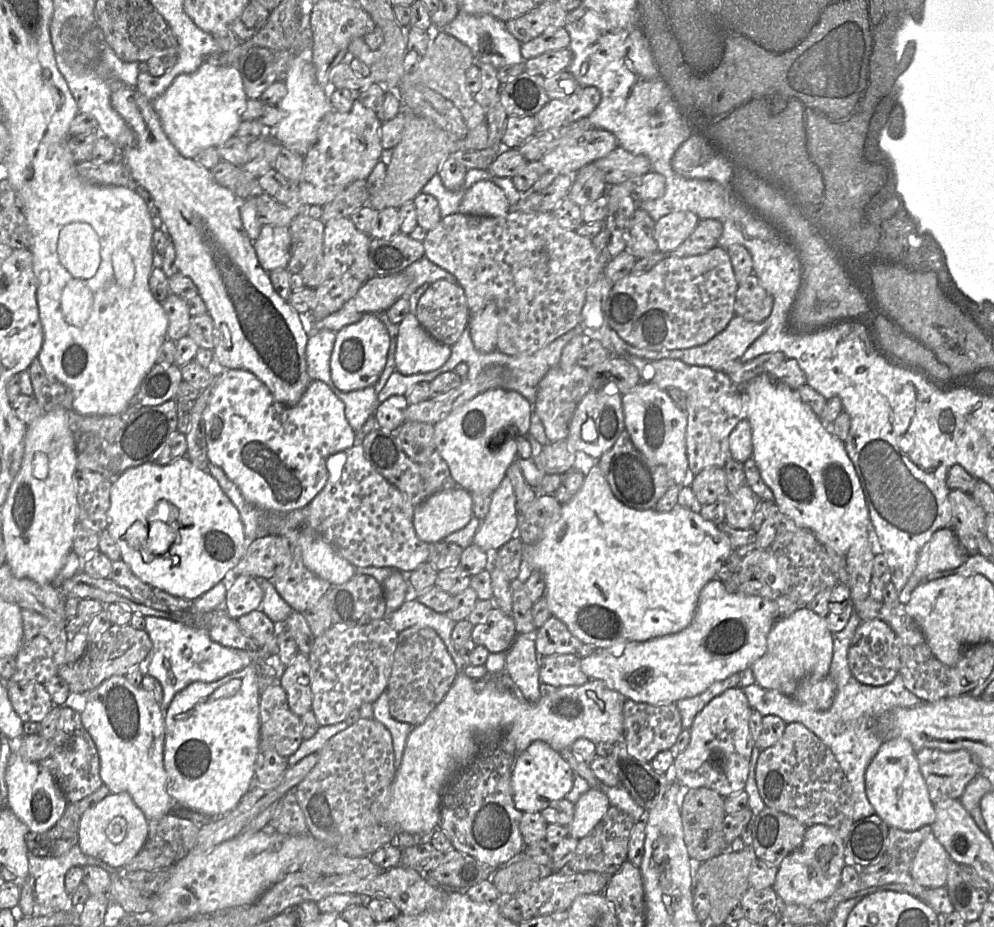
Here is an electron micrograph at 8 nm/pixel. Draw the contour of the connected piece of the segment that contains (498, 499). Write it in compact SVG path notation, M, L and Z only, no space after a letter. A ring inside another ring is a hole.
M505 476L492 494L490 510L481 521L473 543L493 555L515 537L517 531L516 496L511 480Z

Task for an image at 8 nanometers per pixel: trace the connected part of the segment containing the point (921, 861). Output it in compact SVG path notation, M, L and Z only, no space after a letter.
M931 832L918 847L909 874L925 888L945 887L950 860L946 849Z

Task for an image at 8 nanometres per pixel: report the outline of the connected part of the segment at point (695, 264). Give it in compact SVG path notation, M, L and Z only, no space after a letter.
M714 247L709 252L687 257L667 255L650 271L629 274L614 283L606 302L605 316L610 328L626 343L641 349L686 349L707 343L722 332L735 314L738 283L727 250Z

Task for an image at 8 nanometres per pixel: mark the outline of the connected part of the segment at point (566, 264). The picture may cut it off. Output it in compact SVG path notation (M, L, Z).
M512 209L503 217L448 215L427 232L423 246L424 255L432 263L456 277L465 292L471 315L490 301L497 303L497 350L509 356L533 354L577 328L582 323L587 290L611 259L606 251L598 252L591 239L563 229L551 213L527 214Z

